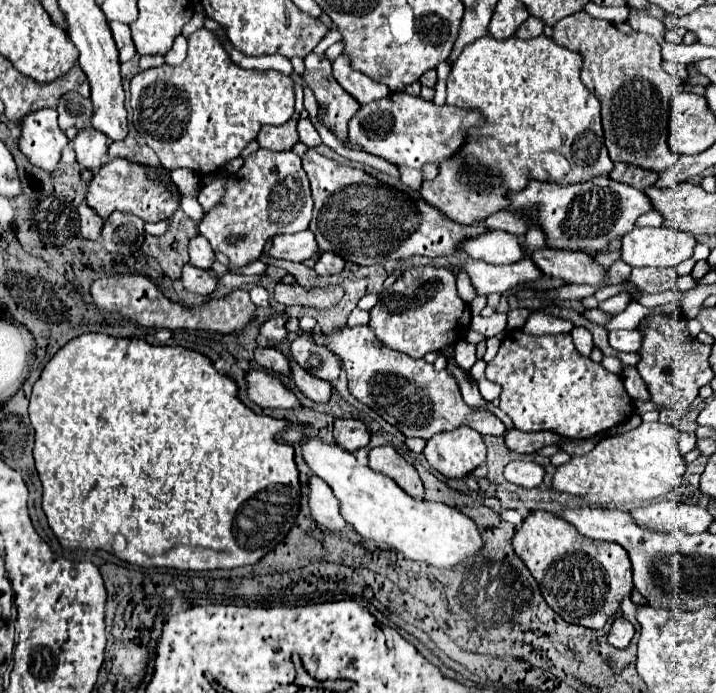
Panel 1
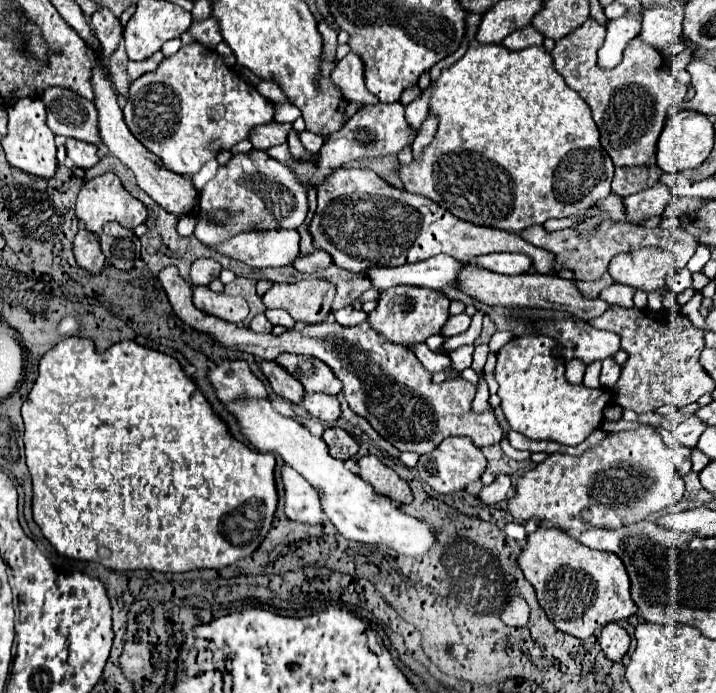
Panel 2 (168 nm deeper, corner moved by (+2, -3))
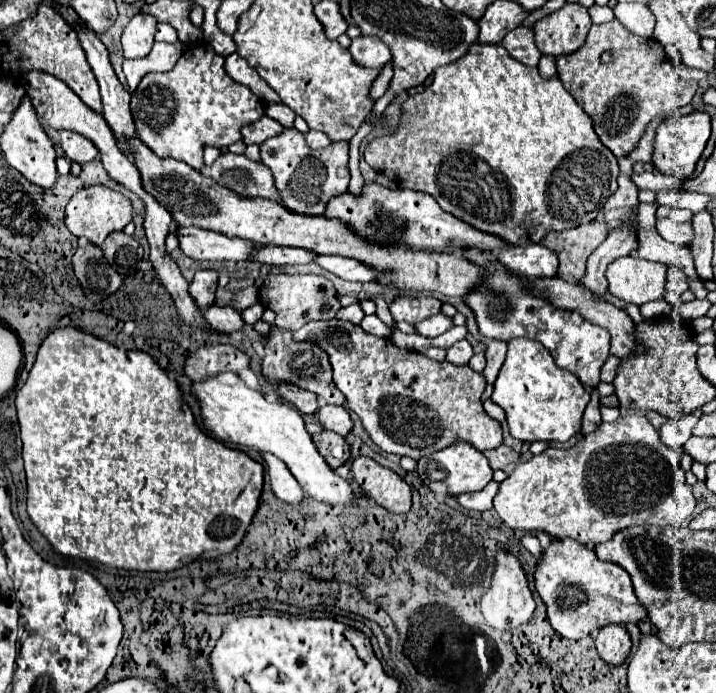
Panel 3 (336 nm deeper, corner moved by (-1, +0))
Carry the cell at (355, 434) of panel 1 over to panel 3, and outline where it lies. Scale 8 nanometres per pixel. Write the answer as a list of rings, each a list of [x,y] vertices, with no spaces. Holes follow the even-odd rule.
[[[320,431],[312,435],[312,441],[316,445],[316,449],[320,451],[320,455],[326,459],[326,463],[336,469],[340,465],[344,465],[350,459],[350,447],[344,441],[342,435],[334,433],[334,431]]]

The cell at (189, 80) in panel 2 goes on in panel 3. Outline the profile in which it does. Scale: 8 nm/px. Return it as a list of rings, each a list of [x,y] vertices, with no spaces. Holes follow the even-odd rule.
[[[198,43],[190,47],[174,65],[172,71],[166,73],[148,73],[138,89],[132,93],[132,117],[136,123],[136,129],[140,133],[140,139],[146,147],[150,147],[158,157],[166,159],[178,159],[188,163],[194,169],[204,167],[202,151],[204,147],[228,147],[236,141],[240,141],[240,129],[242,125],[254,123],[264,115],[264,103],[260,97],[256,97],[248,87],[232,81],[228,73],[224,71],[224,57],[218,55],[212,45]]]

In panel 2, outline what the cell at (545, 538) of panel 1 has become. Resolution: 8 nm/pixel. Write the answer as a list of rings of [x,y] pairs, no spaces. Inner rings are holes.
[[[539,526],[535,532],[527,534],[517,562],[525,578],[533,584],[547,618],[561,632],[585,640],[599,626],[613,620],[625,620],[637,612],[629,594],[629,576],[619,556],[591,550],[559,528]]]

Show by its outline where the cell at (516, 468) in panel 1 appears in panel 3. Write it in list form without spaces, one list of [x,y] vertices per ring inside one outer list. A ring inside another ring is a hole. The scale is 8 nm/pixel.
[[[490,481],[482,491],[476,491],[476,493],[462,493],[458,495],[458,503],[464,507],[464,509],[470,509],[470,511],[488,511],[492,509],[492,499],[494,495],[498,493],[498,483],[496,481]]]

